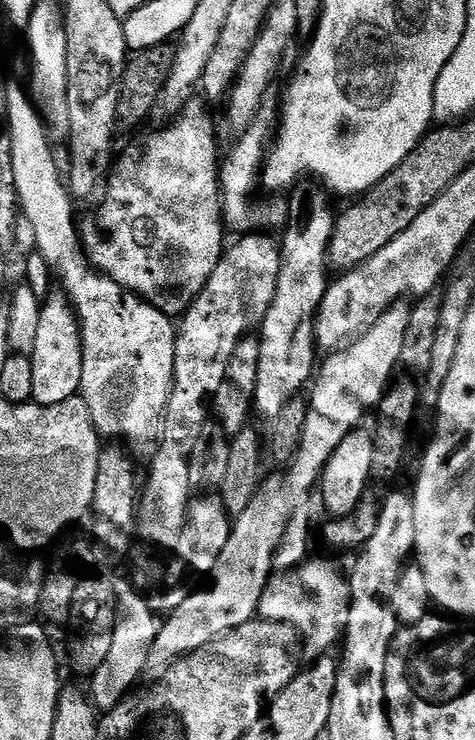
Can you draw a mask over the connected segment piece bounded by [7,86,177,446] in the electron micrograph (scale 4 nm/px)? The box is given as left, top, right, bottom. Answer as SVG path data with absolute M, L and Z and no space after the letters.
M16 86L9 87L8 90L7 129L12 147L16 199L22 209L23 219L25 216L29 226L32 227L32 236L36 239L35 251L42 258L46 258L49 268L56 276L60 275L65 288L63 291L76 313L76 319L80 321L82 382L78 395L86 402L86 410L92 419L92 426L101 437L119 438L128 446L148 444L152 439L155 441L156 431L162 428L164 410L172 393L177 325L173 317L160 312L141 296L134 295L130 290L118 286L108 276L97 272L85 258L72 222L74 200L62 179L62 168L60 172L55 158L52 157L51 146L53 145L50 143L50 133L44 121L40 119L31 95L25 89L23 92Z

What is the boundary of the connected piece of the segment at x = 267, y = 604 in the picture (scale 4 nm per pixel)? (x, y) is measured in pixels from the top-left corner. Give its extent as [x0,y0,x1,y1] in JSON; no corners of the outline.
[259,560,348,657]

